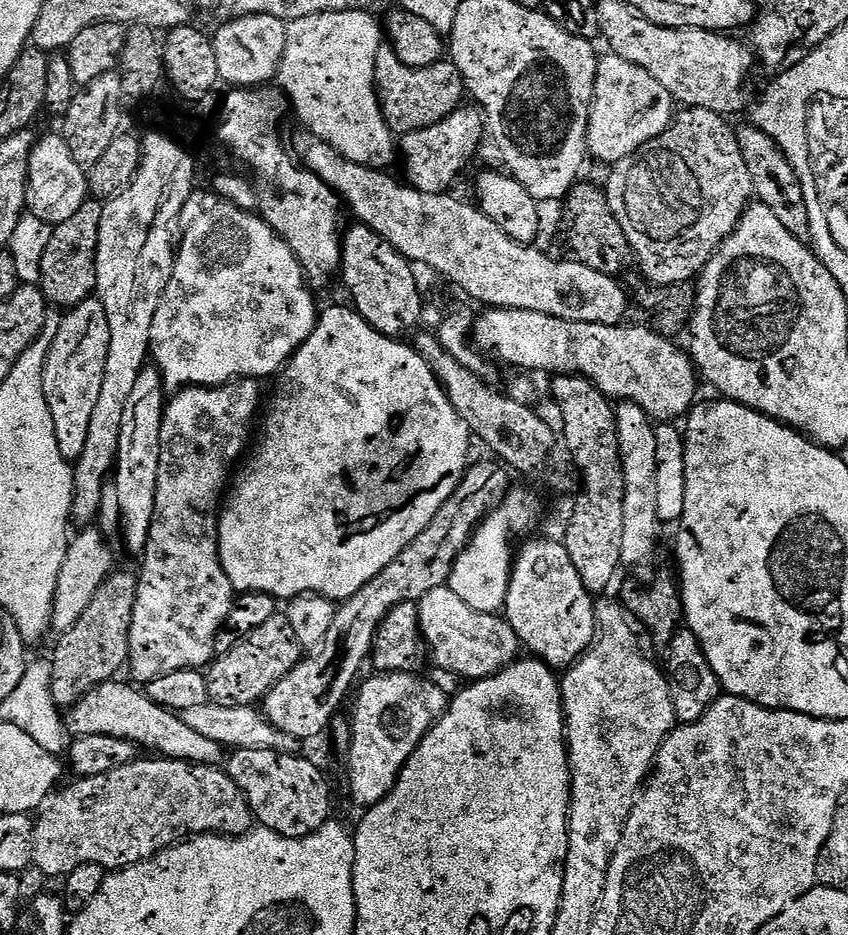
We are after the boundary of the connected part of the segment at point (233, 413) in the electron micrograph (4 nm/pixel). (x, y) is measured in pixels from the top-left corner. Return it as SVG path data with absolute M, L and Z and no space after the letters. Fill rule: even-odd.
M245 378L231 384L222 384L218 388L189 386L179 389L173 395L176 397L167 401L162 426L164 452L158 466L156 517L142 557L144 576L142 572L142 578L136 581L136 601L128 643L127 667L132 668L131 679L137 685L146 686L152 680L174 674L178 670L200 670L211 665L216 638L232 615L232 606L238 593L230 578L226 578L226 570L220 561L220 514L230 477L249 451L248 439L254 436L252 419L256 411L258 416L262 408L260 384L259 379Z

